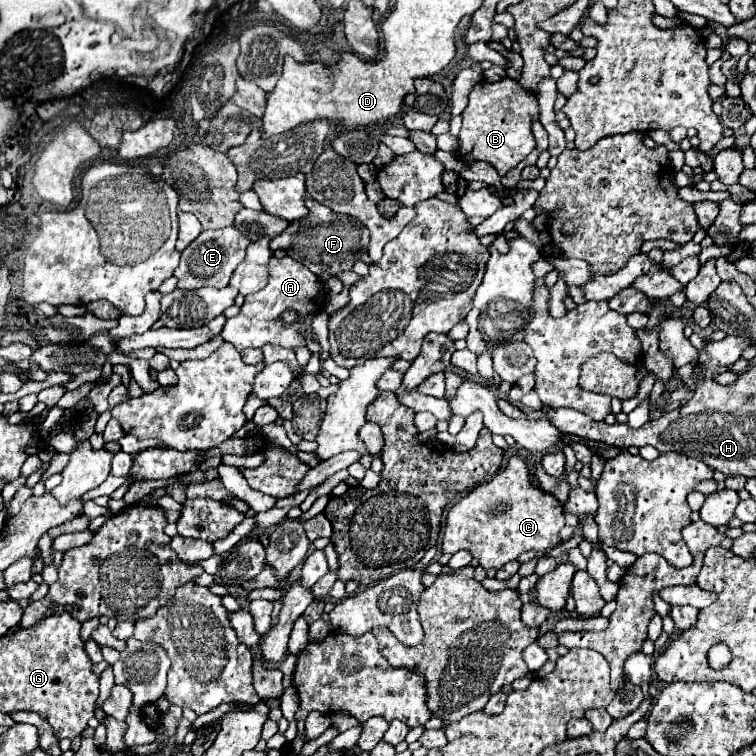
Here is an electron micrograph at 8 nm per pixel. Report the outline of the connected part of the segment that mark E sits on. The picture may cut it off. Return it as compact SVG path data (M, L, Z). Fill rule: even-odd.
M234 226L220 228L220 230L204 230L194 242L190 242L182 250L182 258L178 268L174 270L174 276L178 278L176 288L180 290L194 290L202 286L212 286L212 288L224 288L230 282L232 272L236 266L242 262L246 248L250 240L244 238L242 232L238 232Z

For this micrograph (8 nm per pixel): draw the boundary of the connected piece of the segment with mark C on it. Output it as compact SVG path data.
M512 456L504 470L488 478L450 508L442 538L442 552L454 554L458 550L472 550L474 560L478 560L484 570L498 570L506 562L516 560L522 552L544 552L556 548L562 542L562 526L562 504L552 494L532 486L528 464L520 456Z

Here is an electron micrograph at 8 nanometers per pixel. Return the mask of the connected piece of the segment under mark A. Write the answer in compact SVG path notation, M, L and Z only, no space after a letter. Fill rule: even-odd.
M272 256L268 270L270 270L268 286L262 288L260 292L246 296L240 314L230 318L224 326L224 330L222 330L222 338L226 342L230 342L238 352L242 352L246 348L262 348L264 344L278 344L278 346L284 346L284 348L306 346L302 332L308 332L314 338L310 322L312 322L314 314L318 312L318 306L320 306L318 300L322 302L322 286L318 282L316 274L306 270L306 266L292 260L290 256L284 256L280 260ZM286 310L298 312L302 322L284 328L280 314L286 312Z

